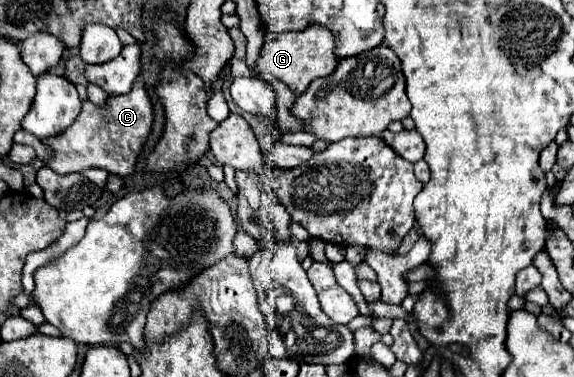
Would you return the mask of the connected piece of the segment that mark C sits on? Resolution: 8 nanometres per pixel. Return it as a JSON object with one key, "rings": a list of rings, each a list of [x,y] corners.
{"rings":[[[139,77],[129,93],[109,97],[105,109],[99,109],[91,101],[85,101],[79,117],[73,121],[71,127],[67,127],[63,135],[43,139],[41,143],[53,149],[53,155],[45,165],[59,175],[85,171],[91,167],[105,169],[107,173],[121,177],[131,175],[135,169],[137,155],[141,153],[141,147],[151,131],[151,125],[153,125],[153,105],[149,101],[143,79]]]}

